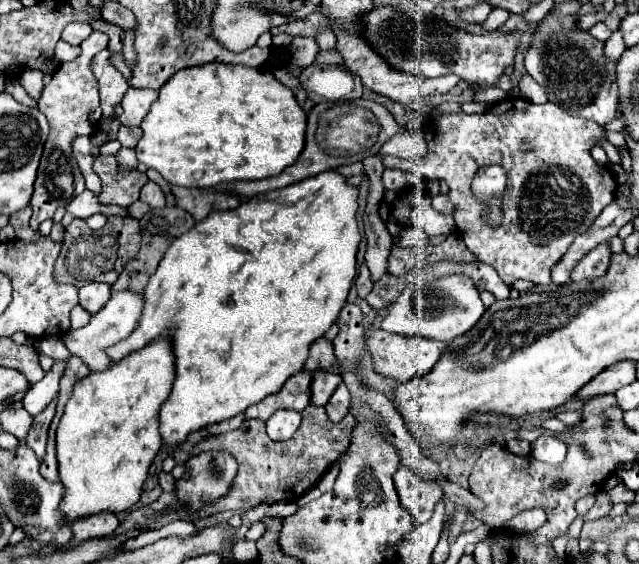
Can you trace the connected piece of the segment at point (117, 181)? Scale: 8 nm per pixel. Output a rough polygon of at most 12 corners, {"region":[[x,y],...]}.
{"region":[[98,156],[94,172],[102,180],[102,204],[130,206],[148,176],[120,174],[116,156]]}

